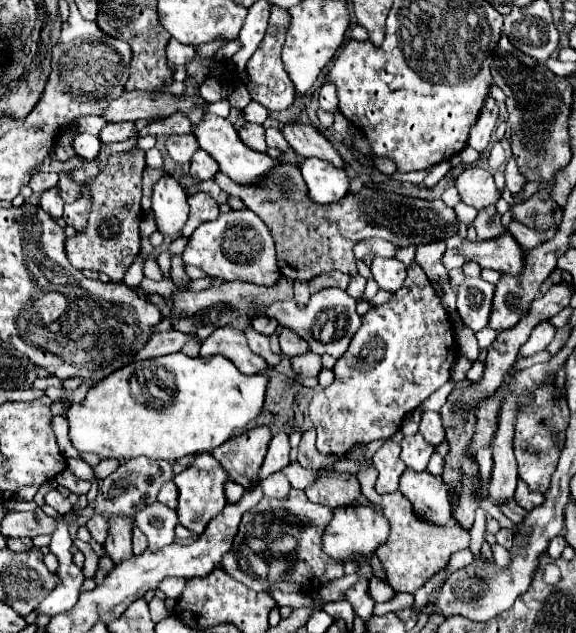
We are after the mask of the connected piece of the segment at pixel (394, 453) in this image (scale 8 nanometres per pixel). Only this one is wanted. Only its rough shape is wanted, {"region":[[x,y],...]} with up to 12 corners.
{"region":[[387,443],[373,455],[377,493],[395,493],[407,469],[399,445]]}

